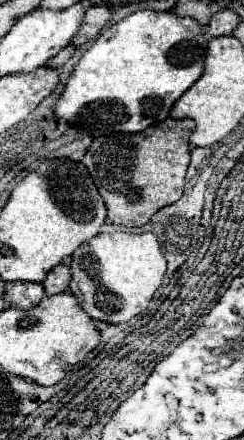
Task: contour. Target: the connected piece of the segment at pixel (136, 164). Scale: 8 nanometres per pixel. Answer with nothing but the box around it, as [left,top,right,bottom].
[82,118,196,226]

